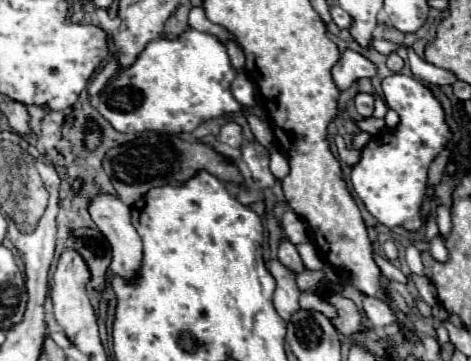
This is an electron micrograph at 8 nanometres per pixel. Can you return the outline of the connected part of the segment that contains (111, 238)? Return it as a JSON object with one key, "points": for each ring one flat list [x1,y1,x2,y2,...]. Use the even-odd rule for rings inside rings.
{"points":[[98,192,90,202,88,202,88,212,94,220,94,224,98,226,98,230,106,236,106,240,110,242,110,248,112,248,112,264,110,264,110,272,112,274,118,274,118,276,124,276,124,278,130,278,136,274,138,266,140,266,140,260,142,260,142,240,138,236,138,232,134,230,132,226,132,220,130,220,130,208,118,198,118,196,112,196,112,194,106,194,106,192]]}

